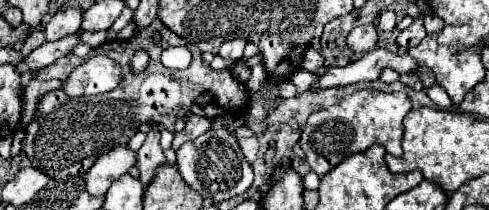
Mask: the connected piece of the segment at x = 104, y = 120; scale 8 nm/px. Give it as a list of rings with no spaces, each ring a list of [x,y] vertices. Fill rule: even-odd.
[[[159,18],[145,30],[139,30],[131,40],[111,40],[105,42],[99,48],[93,48],[91,54],[105,54],[113,58],[121,66],[121,82],[113,92],[105,92],[101,96],[83,98],[83,100],[71,100],[63,94],[61,88],[47,92],[41,96],[35,118],[25,130],[25,138],[21,140],[21,148],[31,160],[31,166],[47,174],[49,178],[65,178],[65,176],[83,176],[99,156],[107,154],[113,146],[127,144],[127,140],[137,132],[139,124],[145,122],[157,122],[163,124],[167,130],[175,130],[177,118],[185,118],[193,100],[209,92],[213,94],[215,102],[229,114],[231,118],[239,118],[247,112],[247,88],[235,80],[235,76],[229,70],[213,70],[209,64],[201,60],[201,52],[197,46],[187,42],[185,38],[179,38],[171,30],[167,30]],[[153,32],[161,34],[161,42],[153,40]],[[143,46],[151,60],[147,70],[141,74],[133,74],[129,68],[129,60],[133,58],[135,50]],[[167,46],[187,46],[193,54],[191,66],[185,70],[169,70],[159,62],[161,50]]]

